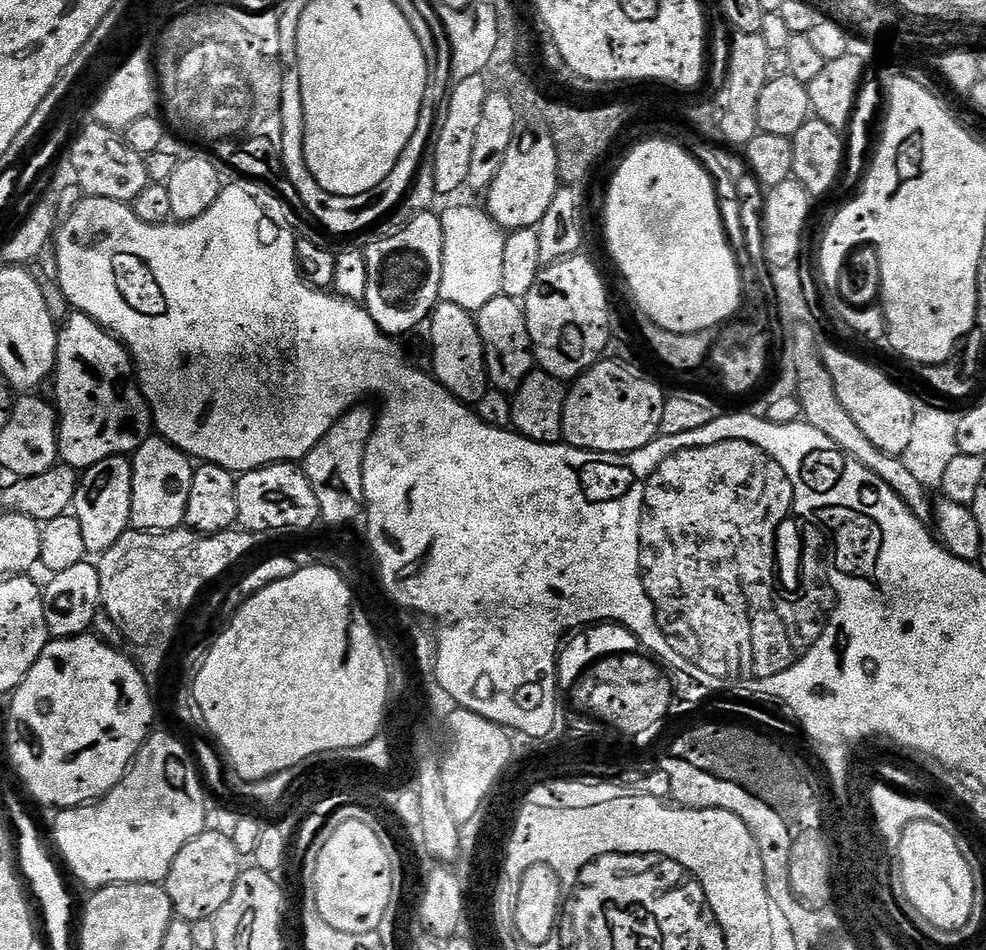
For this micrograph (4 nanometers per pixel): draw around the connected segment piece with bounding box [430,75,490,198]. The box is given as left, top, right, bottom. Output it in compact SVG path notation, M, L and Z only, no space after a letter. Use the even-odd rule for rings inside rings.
M483 75L474 78L462 78L455 81L446 96L446 107L430 148L430 158L434 162L434 186L437 197L452 196L468 183L470 158L474 151L474 142L482 119L482 106L490 91L490 84Z

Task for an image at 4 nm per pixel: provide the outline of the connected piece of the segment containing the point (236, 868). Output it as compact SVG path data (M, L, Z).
M227 831L200 832L182 850L170 866L170 874L163 882L163 889L172 903L172 911L182 920L210 920L226 906L230 894L242 871L242 857Z

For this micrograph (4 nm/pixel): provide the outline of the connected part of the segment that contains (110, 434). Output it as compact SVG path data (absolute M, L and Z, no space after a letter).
M72 314L59 329L55 380L59 459L68 467L83 470L102 458L128 456L153 435L152 410L140 390L128 349L89 316Z

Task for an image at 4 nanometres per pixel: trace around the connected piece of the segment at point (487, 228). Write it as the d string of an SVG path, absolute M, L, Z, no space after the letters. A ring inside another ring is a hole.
M456 204L439 213L442 222L442 286L440 298L445 304L462 306L473 314L482 310L490 298L502 293L502 254L506 251L505 229L499 228L483 207L471 208L468 204Z

